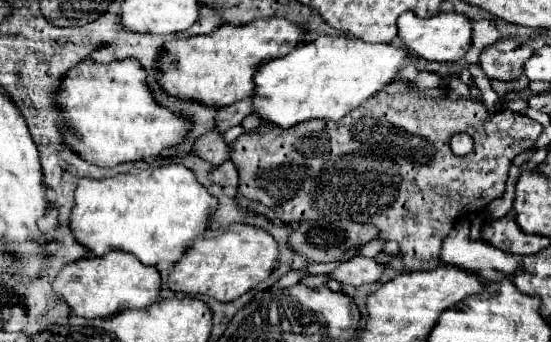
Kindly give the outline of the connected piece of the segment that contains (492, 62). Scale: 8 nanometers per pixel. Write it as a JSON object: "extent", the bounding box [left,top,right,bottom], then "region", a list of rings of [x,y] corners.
{"extent":[479,38,533,80],"region":[[[505,38],[489,46],[479,56],[479,64],[483,66],[483,72],[487,74],[487,78],[513,80],[523,74],[523,64],[531,54],[533,54],[533,48],[529,48],[527,44],[513,38]]]}

